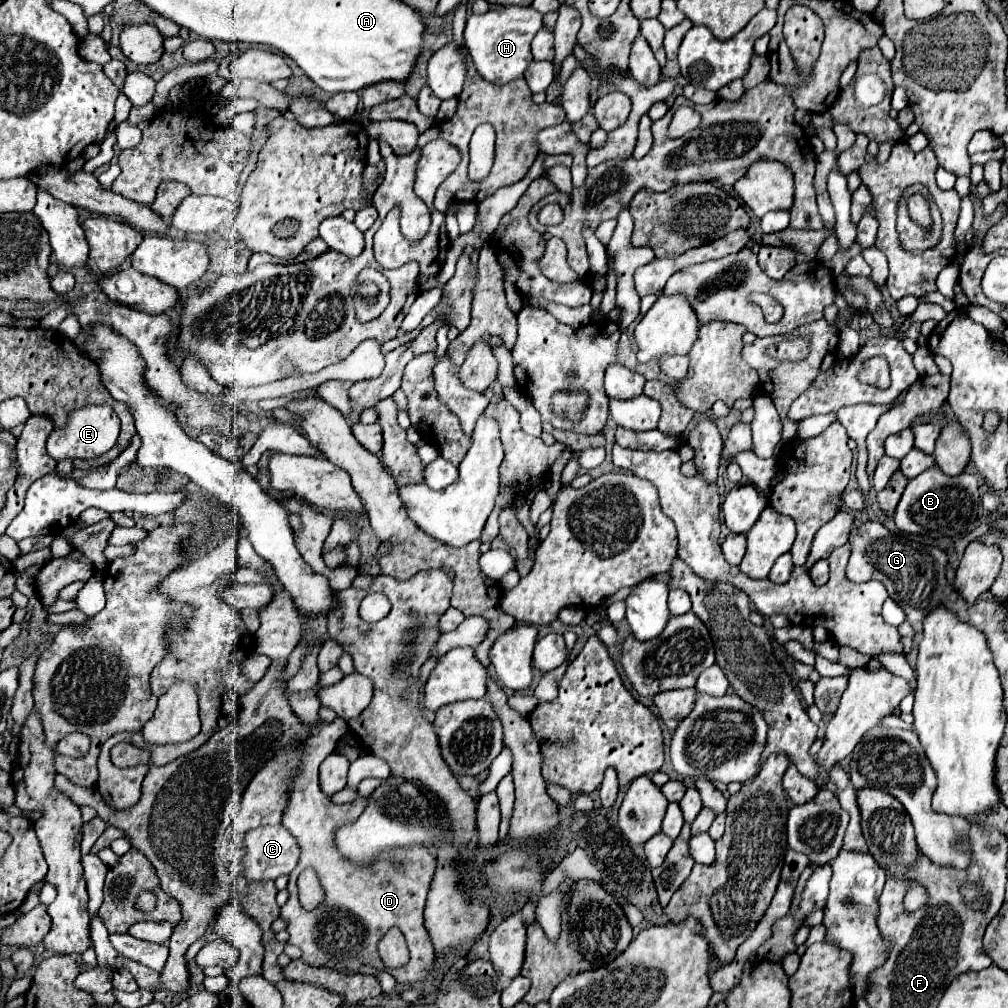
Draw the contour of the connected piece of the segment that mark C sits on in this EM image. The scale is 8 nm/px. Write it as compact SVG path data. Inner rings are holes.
M260 826L246 834L246 856L242 860L242 874L250 880L276 880L278 876L290 874L300 860L300 846L296 838L282 826Z

